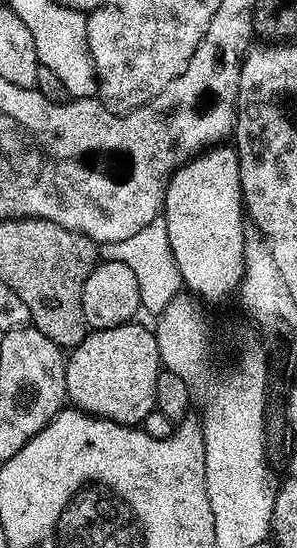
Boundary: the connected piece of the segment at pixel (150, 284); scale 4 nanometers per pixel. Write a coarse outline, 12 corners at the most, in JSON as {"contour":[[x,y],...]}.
{"contour":[[165,218],[104,243],[157,317],[183,288]]}

